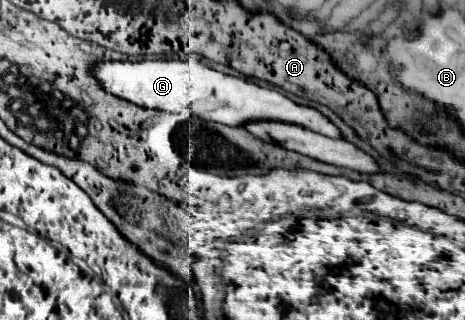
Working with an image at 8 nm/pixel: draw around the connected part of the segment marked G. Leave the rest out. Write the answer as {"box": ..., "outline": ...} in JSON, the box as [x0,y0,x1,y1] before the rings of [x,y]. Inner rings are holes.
{"box":[94,57,342,137],"outline":[[[190,57],[188,61],[108,61],[96,65],[94,75],[100,79],[106,91],[140,107],[162,109],[170,113],[190,113],[204,121],[216,121],[224,125],[242,125],[244,119],[284,119],[326,137],[342,137],[342,131],[318,109],[298,105],[276,89],[260,87],[244,77],[232,77],[210,69],[196,57]]]}

